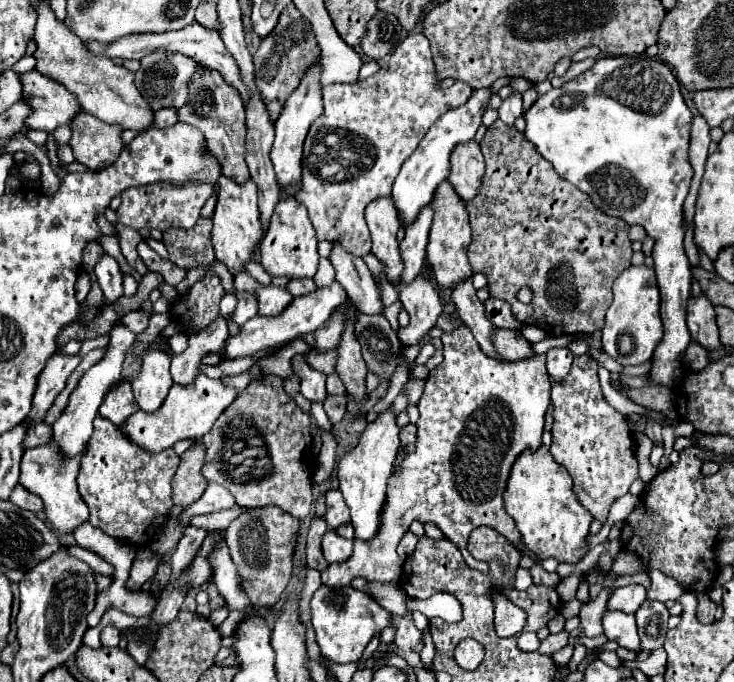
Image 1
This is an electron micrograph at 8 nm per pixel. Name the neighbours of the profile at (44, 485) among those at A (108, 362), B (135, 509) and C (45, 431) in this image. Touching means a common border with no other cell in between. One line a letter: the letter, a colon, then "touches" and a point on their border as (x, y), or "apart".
A: touches (60, 453)
B: touches (80, 493)
C: touches (36, 447)

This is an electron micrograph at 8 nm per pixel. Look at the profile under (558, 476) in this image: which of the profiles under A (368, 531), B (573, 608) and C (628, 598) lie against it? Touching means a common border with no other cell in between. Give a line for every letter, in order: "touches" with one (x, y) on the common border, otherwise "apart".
A: apart
B: apart
C: apart

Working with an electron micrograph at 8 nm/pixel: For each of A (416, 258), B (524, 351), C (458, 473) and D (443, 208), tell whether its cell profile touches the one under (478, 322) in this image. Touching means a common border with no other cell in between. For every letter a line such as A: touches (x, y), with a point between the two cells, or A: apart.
A: apart
B: touches (492, 344)
C: touches (478, 343)
D: touches (461, 280)

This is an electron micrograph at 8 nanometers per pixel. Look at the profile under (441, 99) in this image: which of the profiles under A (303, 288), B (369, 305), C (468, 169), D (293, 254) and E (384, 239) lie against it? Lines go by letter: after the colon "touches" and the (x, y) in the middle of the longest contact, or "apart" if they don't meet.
A: apart
B: touches (346, 249)
C: apart
D: touches (308, 216)
E: touches (366, 221)

